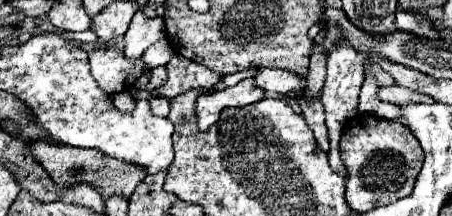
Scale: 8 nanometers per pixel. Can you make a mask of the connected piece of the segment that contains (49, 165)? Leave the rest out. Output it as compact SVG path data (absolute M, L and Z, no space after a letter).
M32 142L28 146L28 152L40 162L40 166L48 172L48 176L56 182L60 188L72 188L76 184L92 184L104 194L104 200L108 200L112 194L124 194L124 198L130 198L134 188L144 180L144 170L126 164L126 162L116 162L114 158L108 158L100 150L88 150L88 148L74 148L66 144L48 144L48 142Z

